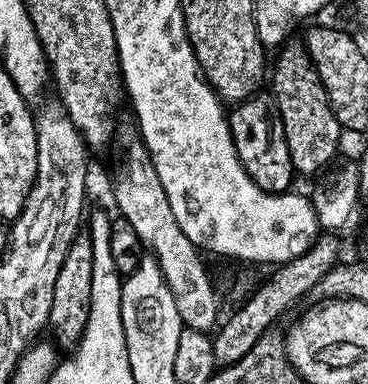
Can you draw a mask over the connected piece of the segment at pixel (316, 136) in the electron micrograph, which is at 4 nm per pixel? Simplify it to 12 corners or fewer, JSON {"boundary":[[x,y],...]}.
{"boundary":[[303,44],[271,66],[297,174],[319,174],[342,130]]}

